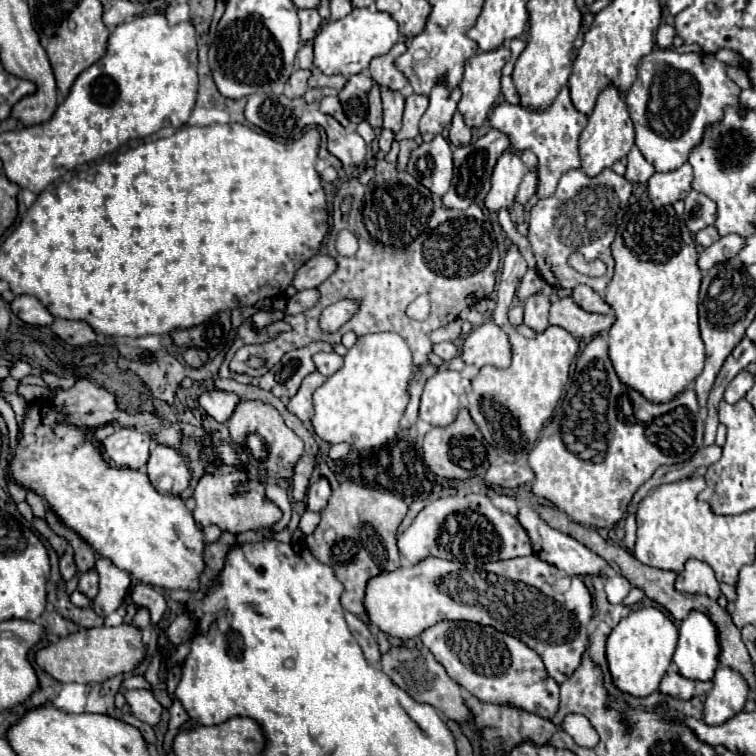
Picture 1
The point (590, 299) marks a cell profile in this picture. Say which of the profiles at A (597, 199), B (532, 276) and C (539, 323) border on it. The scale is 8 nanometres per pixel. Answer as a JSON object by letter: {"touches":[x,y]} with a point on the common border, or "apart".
{"A":{"touches":[589,287]},"B":"apart","C":"apart"}

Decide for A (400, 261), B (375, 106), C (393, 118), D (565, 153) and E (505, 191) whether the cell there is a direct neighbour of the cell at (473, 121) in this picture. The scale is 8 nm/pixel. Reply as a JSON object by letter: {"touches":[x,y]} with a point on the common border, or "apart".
{"A":"apart","B":"apart","C":"apart","D":{"touches":[492,108]},"E":"apart"}

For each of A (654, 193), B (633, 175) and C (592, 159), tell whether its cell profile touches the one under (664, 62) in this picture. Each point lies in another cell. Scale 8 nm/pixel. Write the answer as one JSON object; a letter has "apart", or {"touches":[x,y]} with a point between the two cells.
{"A":{"touches":[672,169]},"B":{"touches":[645,157]},"C":{"touches":[630,117]}}

